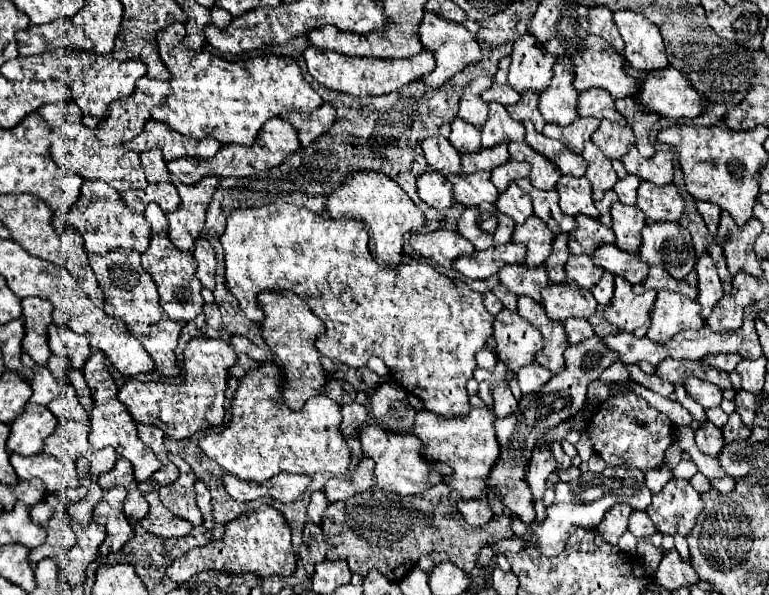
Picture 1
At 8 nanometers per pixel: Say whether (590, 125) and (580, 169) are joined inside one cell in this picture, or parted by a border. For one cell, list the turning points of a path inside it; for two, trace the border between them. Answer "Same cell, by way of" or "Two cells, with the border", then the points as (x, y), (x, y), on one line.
Two cells, with the border (542, 132), (546, 137), (563, 143), (570, 151), (582, 154)

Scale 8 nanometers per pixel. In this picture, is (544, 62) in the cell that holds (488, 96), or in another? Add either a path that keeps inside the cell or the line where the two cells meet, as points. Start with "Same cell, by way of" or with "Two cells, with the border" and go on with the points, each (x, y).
Two cells, with the border (511, 55), (512, 63), (510, 63), (507, 80), (512, 89), (521, 94)

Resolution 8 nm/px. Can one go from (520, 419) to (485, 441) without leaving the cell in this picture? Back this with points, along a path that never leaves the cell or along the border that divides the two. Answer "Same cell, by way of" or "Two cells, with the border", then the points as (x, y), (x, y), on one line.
Two cells, with the border (487, 493), (486, 481), (500, 450), (496, 439), (496, 432), (493, 430), (494, 421), (497, 419)

